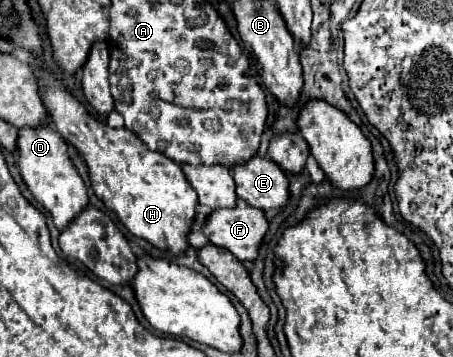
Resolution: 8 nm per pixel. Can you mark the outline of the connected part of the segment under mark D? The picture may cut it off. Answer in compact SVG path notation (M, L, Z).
M50 125L22 127L16 141L16 155L22 181L26 183L34 199L50 211L54 225L58 229L64 229L88 205L86 185L68 157L66 141Z

